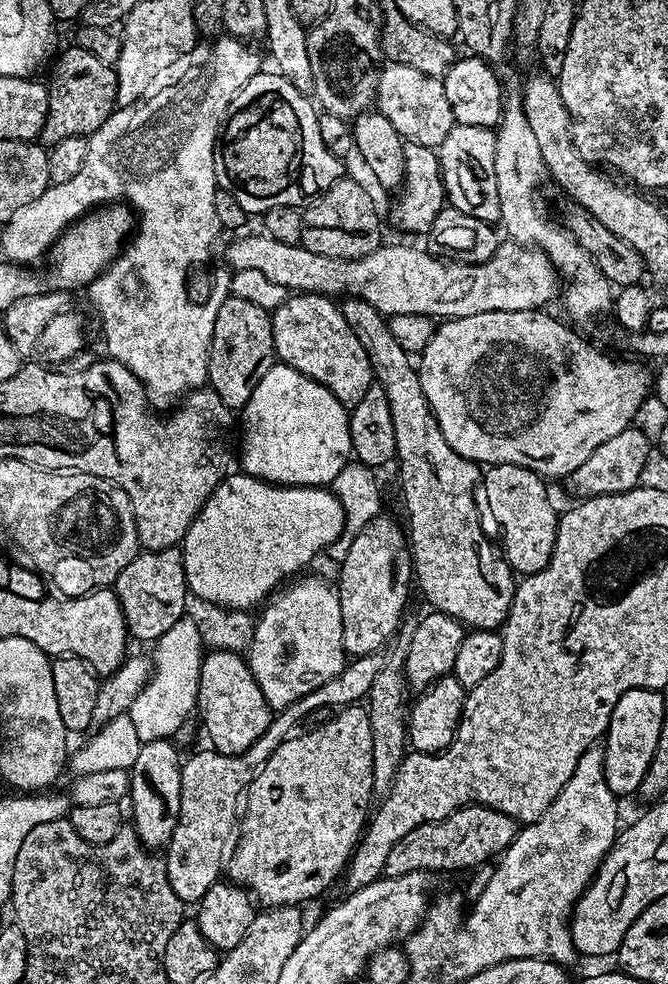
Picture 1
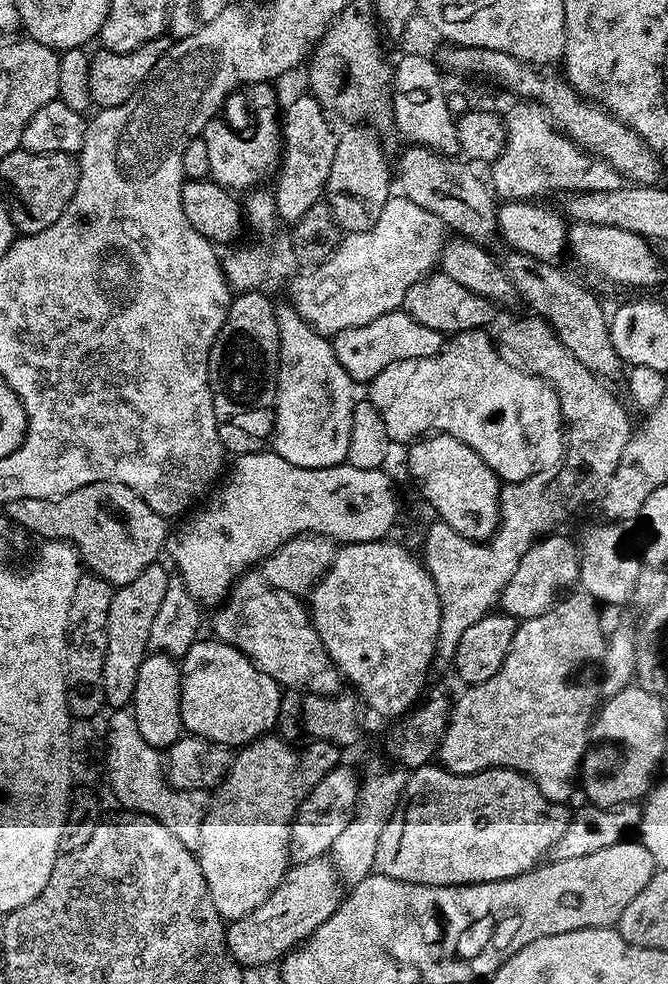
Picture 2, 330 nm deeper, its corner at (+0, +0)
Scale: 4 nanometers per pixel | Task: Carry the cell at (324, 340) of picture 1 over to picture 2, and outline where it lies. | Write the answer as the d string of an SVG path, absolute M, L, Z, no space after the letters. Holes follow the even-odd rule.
M397 310L382 314L382 318L374 318L374 322L366 322L366 326L354 326L350 330L342 330L331 337L331 341L334 354L338 358L342 370L346 370L350 379L354 382L360 382L360 380L371 382L378 374L382 374L382 370L386 370L386 366L410 358L426 358L438 354L446 343L446 336L445 333L438 330L430 330L430 326L422 326L422 322L415 320L409 312Z

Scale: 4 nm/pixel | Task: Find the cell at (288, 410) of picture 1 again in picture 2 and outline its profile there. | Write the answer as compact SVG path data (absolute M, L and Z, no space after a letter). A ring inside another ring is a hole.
M281 303L276 310L278 334L280 335L280 373L276 379L276 426L274 429L274 451L286 462L303 468L329 468L345 463L350 446L350 422L354 381L342 370L332 349L332 341L314 329L296 313L291 303Z

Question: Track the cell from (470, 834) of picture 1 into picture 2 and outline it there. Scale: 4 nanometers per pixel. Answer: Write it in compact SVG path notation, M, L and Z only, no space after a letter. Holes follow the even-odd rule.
M436 762L423 764L421 768L411 769L407 773L404 782L404 796L400 800L396 812L386 822L386 830L382 830L382 838L378 838L378 854L376 855L375 871L381 876L389 876L395 880L401 880L407 884L429 884L430 886L454 886L455 884L481 884L482 882L494 882L514 878L523 872L537 867L551 853L554 842L566 834L566 826L570 819L570 808L567 803L558 800L548 800L542 790L529 776L523 776L512 768L487 768L481 772L470 774L458 774Z

